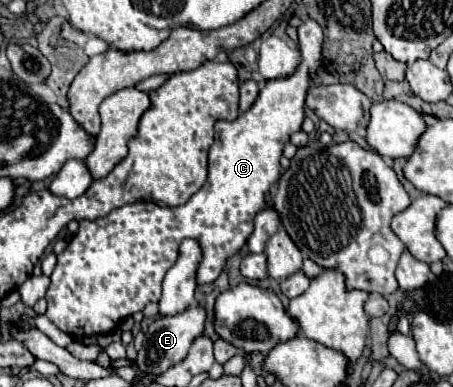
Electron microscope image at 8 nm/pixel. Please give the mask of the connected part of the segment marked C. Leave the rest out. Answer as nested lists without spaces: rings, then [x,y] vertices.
[[[303,19],[299,25],[299,49],[303,55],[301,65],[291,77],[267,81],[259,91],[253,107],[245,111],[235,121],[217,121],[215,123],[215,143],[209,149],[209,165],[207,165],[207,181],[203,187],[179,207],[159,207],[151,201],[135,201],[127,203],[105,217],[95,221],[79,221],[79,231],[69,241],[67,249],[57,255],[57,265],[51,273],[51,285],[47,289],[47,317],[65,333],[81,339],[83,335],[107,335],[119,323],[123,323],[129,315],[143,311],[149,301],[159,301],[161,297],[161,281],[169,267],[179,257],[179,245],[183,239],[197,239],[203,259],[197,267],[195,281],[199,285],[213,283],[221,275],[227,259],[235,255],[247,241],[253,231],[253,219],[259,211],[265,209],[265,195],[281,177],[279,159],[283,155],[283,145],[289,141],[289,135],[301,129],[303,123],[303,105],[305,93],[309,89],[311,73],[321,67],[321,45],[323,31],[313,19]]]

